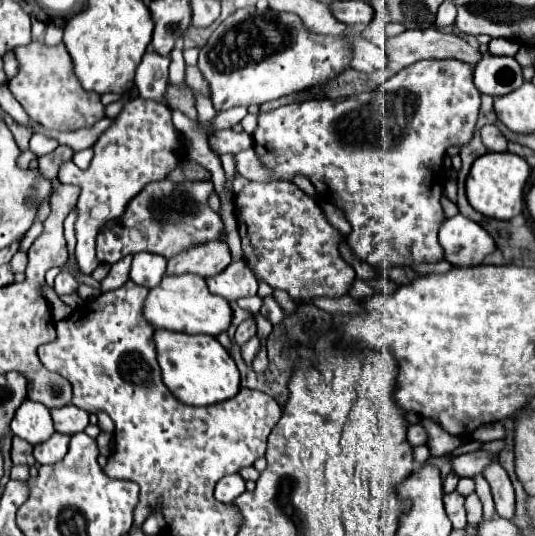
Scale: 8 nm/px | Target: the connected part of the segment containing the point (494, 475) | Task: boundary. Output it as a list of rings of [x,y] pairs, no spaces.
[[[491,462],[483,470],[483,476],[487,478],[487,482],[491,486],[495,510],[499,512],[499,516],[511,518],[515,512],[515,494],[513,494],[513,486],[511,486],[511,480],[509,480],[505,468],[499,462]]]

